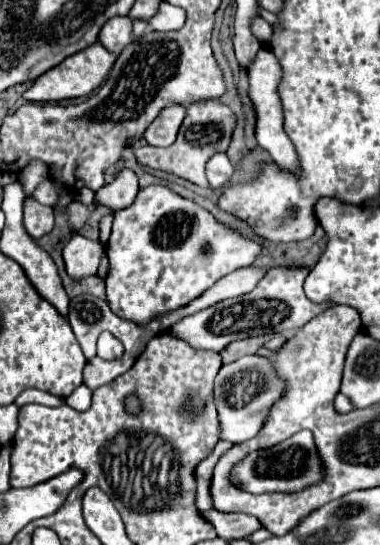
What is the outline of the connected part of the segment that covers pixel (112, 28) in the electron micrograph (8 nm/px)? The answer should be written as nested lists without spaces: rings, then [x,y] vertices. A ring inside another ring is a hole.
[[[116,17],[106,23],[100,31],[100,43],[114,55],[120,55],[122,49],[132,41],[132,21],[128,17]]]

